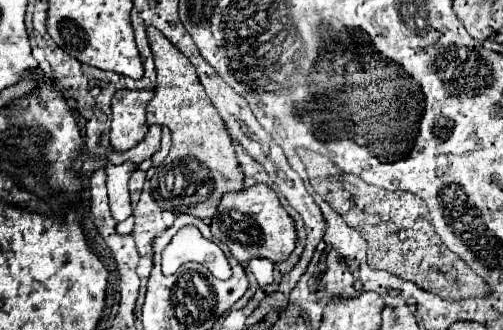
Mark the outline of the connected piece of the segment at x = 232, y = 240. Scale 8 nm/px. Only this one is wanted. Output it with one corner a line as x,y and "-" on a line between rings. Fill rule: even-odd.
256,184
240,192
230,192
222,198
218,214
214,216
210,230
214,238
226,244
238,262
252,258
268,258
270,262
284,262
296,248
296,224
292,216
280,204
276,192
268,184

